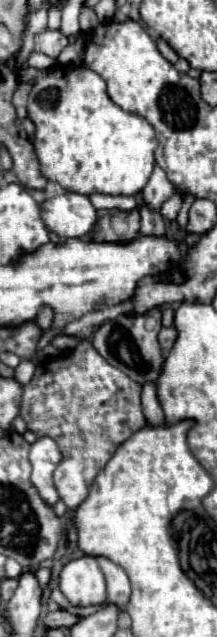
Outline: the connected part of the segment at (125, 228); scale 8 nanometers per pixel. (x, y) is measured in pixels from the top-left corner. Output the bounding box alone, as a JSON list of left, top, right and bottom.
[93,211,139,241]

